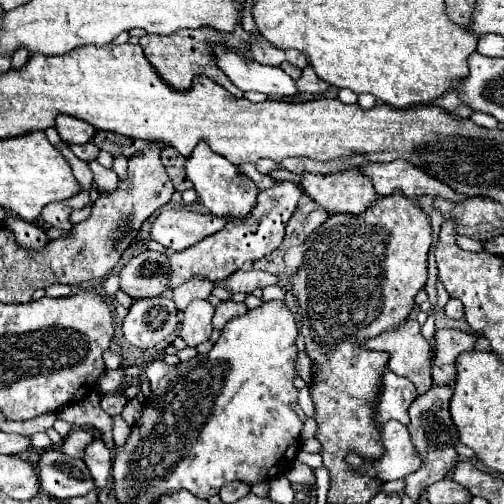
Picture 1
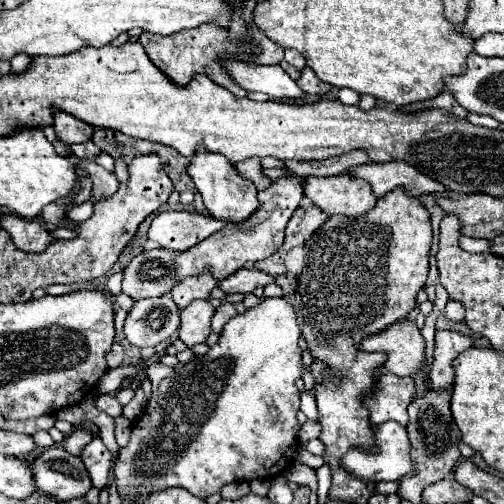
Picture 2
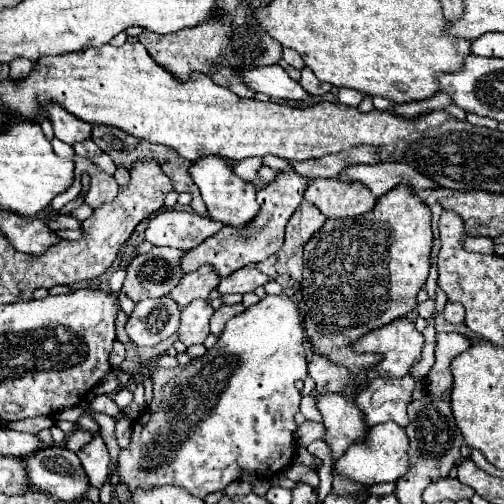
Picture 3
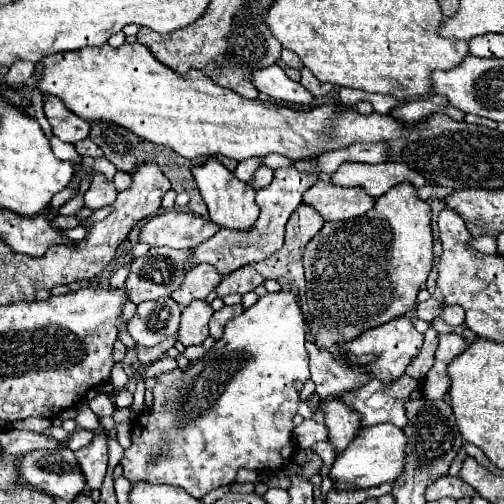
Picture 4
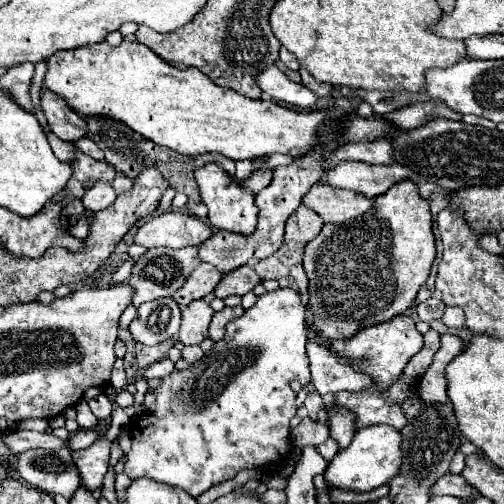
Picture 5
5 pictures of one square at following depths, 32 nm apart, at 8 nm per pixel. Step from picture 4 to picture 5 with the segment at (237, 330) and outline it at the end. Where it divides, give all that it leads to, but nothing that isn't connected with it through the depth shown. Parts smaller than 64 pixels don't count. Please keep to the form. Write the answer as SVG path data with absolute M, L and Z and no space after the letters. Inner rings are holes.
M278 288L274 292L266 292L264 296L260 296L256 300L256 304L246 310L240 318L232 320L226 328L226 336L216 342L212 346L212 350L206 354L206 358L198 360L196 364L192 364L190 368L186 368L184 372L172 372L168 378L162 380L162 386L156 388L156 410L152 414L144 414L140 416L134 424L132 424L132 450L124 456L124 472L130 476L130 478L140 478L140 476L148 476L148 478L154 478L158 482L164 482L164 484L170 484L170 486L178 486L182 490L186 490L190 496L198 496L202 494L204 490L208 490L210 486L222 482L222 480L230 480L234 478L240 470L244 468L260 468L260 466L266 466L266 464L276 464L280 462L282 458L286 458L288 450L290 450L290 440L288 440L288 434L290 434L290 420L292 416L296 414L296 406L294 406L294 398L296 398L296 392L290 388L290 382L292 380L310 380L310 370L308 370L308 354L306 354L306 340L308 340L308 322L306 322L306 306L302 304L302 298L300 298L300 292L294 290L294 288Z

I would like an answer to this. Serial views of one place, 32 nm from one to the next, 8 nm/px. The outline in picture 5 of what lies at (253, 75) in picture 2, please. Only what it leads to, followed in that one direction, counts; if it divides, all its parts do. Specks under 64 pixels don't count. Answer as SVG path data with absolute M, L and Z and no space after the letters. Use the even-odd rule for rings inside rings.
M276 66L264 70L258 76L258 84L264 92L268 92L274 100L280 100L284 104L308 110L316 104L318 96L312 94L304 84L294 84L286 78L286 74L282 74Z

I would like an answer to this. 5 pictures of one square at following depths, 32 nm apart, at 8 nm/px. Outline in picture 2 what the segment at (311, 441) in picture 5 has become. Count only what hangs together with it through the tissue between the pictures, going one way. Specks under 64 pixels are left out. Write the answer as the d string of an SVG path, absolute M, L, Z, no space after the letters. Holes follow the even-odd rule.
M307 420L302 424L297 438L301 444L305 444L313 439L319 438L321 434L321 426L317 421Z

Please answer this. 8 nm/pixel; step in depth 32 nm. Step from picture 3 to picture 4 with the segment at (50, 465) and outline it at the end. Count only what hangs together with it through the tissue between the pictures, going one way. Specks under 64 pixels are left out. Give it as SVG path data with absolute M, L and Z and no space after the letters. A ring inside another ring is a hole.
M62 446L58 450L32 450L24 456L20 456L20 476L32 488L46 492L50 496L60 496L66 502L72 502L72 498L76 498L78 492L86 490L84 476L80 472L80 466L76 464L74 452L66 446Z

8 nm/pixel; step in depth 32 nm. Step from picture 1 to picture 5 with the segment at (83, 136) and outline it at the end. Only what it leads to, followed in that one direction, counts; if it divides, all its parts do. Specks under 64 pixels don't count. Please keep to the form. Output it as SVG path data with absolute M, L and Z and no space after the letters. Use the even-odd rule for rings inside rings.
M42 88L42 92L40 92L40 104L42 104L42 112L46 114L50 130L58 138L76 142L78 138L86 136L86 120L80 118L78 112L74 112L72 108L68 108L68 104L66 104L64 98L60 98L58 94Z

